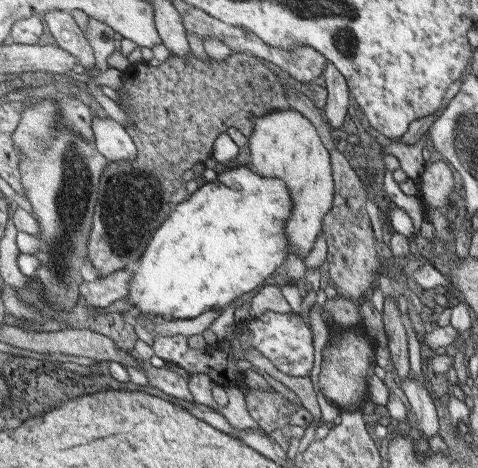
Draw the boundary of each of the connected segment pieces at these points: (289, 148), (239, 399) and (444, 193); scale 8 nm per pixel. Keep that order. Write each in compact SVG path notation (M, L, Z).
M295 110L269 113L257 120L256 128L247 137L249 163L246 167L263 177L275 178L287 186L293 212L285 223L290 252L307 256L314 245L315 236L321 232L321 218L332 205L333 180L329 166L329 152L321 146L315 126L307 117Z
M237 386L224 387L226 392L227 403L223 406L218 406L216 411L233 426L234 432L239 430L239 433L245 431L255 431L257 428L256 422L250 417L246 409L244 395Z
M425 161L423 173L416 180L418 197L423 200L429 210L434 210L449 203L448 195L454 191L452 172L442 161Z

